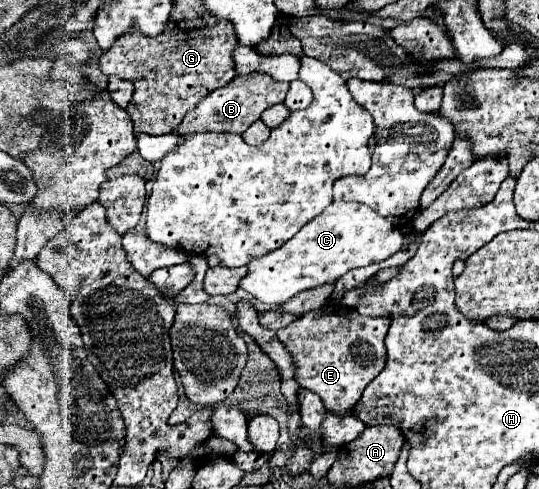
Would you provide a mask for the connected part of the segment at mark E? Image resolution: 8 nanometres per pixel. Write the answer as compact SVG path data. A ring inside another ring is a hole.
M328 302L320 310L312 310L304 314L302 318L294 320L286 328L278 330L278 340L288 348L288 352L296 360L296 378L302 388L316 392L328 412L350 412L356 402L360 400L364 388L368 386L370 380L374 380L386 366L386 346L384 338L388 334L388 324L390 320L384 318L374 318L374 316L360 316L354 308L344 308L338 302Z

